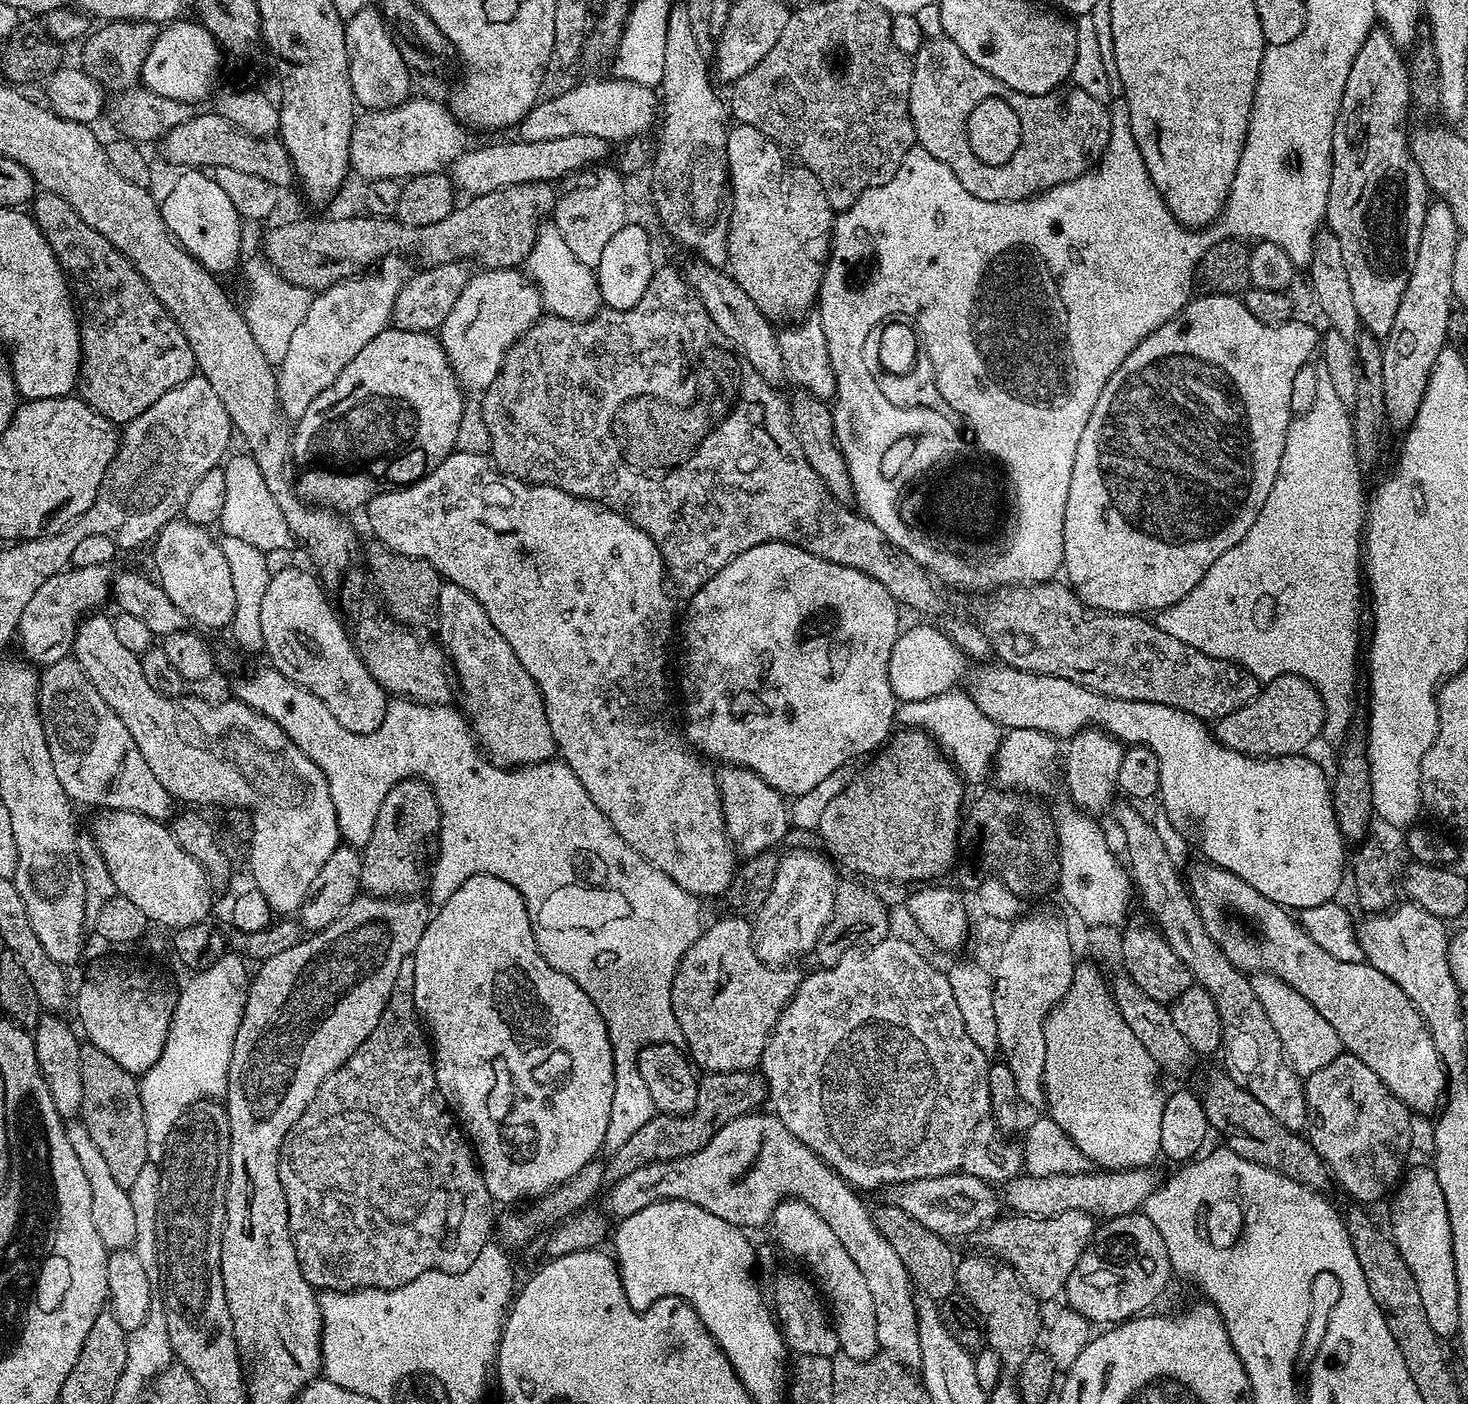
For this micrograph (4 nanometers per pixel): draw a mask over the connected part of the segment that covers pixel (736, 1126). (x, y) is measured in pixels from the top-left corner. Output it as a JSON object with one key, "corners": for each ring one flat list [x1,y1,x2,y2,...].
{"corners":[[749,1114,746,1116,739,1116,730,1121,729,1124,724,1124,720,1128,716,1129,714,1138,710,1138,710,1142,706,1142,706,1146,702,1146,702,1150,698,1150,694,1154,686,1154,682,1158,677,1160,667,1160,666,1162,654,1162,653,1164,647,1164,642,1166,638,1170,634,1170,634,1174,626,1174,622,1179,615,1181,607,1189,606,1195,603,1197,604,1208,603,1211,612,1218,623,1218,634,1214,635,1212,641,1212,643,1208,651,1208,653,1204,663,1204,666,1200,678,1200,682,1204,694,1204,696,1207,706,1210,710,1214,714,1214,718,1218,722,1218,726,1222,730,1222,736,1228,742,1228,745,1230,753,1230,752,1228,760,1228,769,1223,772,1219,772,1211,778,1207,783,1200,801,1200,806,1202,814,1210,818,1210,818,1214,822,1214,822,1218,826,1218,826,1222,830,1226,830,1230,834,1230,834,1234,838,1234,838,1238,842,1242,842,1246,846,1246,846,1250,850,1254,850,1258,854,1258,854,1262,858,1265,858,1270,862,1270,862,1278,866,1278,866,1286,870,1286,870,1294,874,1298,874,1314,878,1314,878,1342,881,1349,887,1355,894,1357,899,1364,904,1364,908,1368,916,1370,920,1366,920,1339,918,1338,918,1318,916,1317,916,1302,917,1297,912,1296,914,1293,914,1285,910,1277,908,1277,908,1271,906,1266,902,1266,902,1258,898,1258,898,1254,894,1250,894,1246,890,1246,890,1242,886,1242,886,1238,882,1236,878,1230,878,1226,874,1226,872,1221,872,1212,870,1208,860,1201,861,1193,857,1189,853,1188,848,1181,843,1180,840,1175,834,1171,821,1156,815,1156,814,1153,806,1147,802,1142,798,1142,794,1138,794,1134,790,1134,790,1130,786,1130,786,1126,776,1117,775,1114,767,1114,768,1116,760,1116,761,1114]]}

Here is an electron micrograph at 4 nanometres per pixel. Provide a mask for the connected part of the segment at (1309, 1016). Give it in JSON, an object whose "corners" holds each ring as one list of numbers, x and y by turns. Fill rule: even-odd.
{"corners":[[1256,974,1251,977,1254,994,1258,994,1258,1002,1262,1002,1262,1010,1266,1010,1266,1018,1278,1030,1278,1038,1284,1047,1284,1055,1288,1057,1293,1068,1301,1077,1308,1077,1314,1070,1322,1070,1335,1056,1341,1055,1342,1049,1338,1034,1334,1034,1334,1026,1298,994,1290,985,1283,984,1277,976]]}

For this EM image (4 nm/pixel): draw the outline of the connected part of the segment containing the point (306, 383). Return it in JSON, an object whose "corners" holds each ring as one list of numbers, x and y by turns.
{"corners":[[399,255,389,256,373,270,344,279,313,295,306,318,302,318,298,330,294,330,286,358,282,358,276,374,280,410,289,421,300,420,310,402,335,382,338,374,354,360,354,355,389,327,398,290,408,277,403,260]]}

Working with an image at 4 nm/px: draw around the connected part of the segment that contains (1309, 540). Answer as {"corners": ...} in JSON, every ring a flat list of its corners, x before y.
{"corners":[[1321,378,1318,382,1318,398,1314,402,1314,406,1310,406,1310,410,1299,413,1288,426,1286,446,1282,450,1282,462,1278,466,1278,474,1274,478,1274,486,1270,490,1270,498,1266,498,1266,502,1262,506,1254,526,1250,526,1250,530,1246,530,1246,538,1242,538,1242,542,1238,542,1238,546,1230,546,1230,550,1226,550,1226,554,1222,554,1218,558,1218,562,1214,562,1214,566,1210,566,1210,570,1206,570,1206,574,1202,574,1198,586,1194,586,1194,590,1190,590,1190,594,1186,594,1186,598,1174,602,1169,608,1159,609,1155,613,1154,622,1159,628,1166,630,1166,634,1171,634,1174,638,1178,638,1178,642,1186,642,1186,646,1194,646,1194,650,1202,650,1202,654,1210,654,1214,658,1222,658,1223,660,1240,664,1250,674,1254,674,1256,680,1261,682,1267,682,1279,676,1301,676,1312,681,1312,668,1296,668,1296,660,1328,660,1328,656,1334,656,1336,650,1340,650,1340,648,1354,646,1359,649,1362,644,1360,639,1360,527,1364,524,1364,500,1360,486,1360,475,1362,475,1362,469,1356,462,1356,447,1352,441,1352,418,1349,409,1344,407,1344,403,1339,400,1338,394,1334,394,1334,386,1330,386,1327,378]]}

